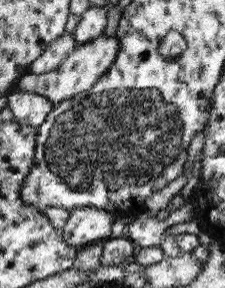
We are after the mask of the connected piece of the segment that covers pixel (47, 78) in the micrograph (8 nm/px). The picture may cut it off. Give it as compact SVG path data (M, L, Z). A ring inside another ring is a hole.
M105 35L92 40L92 42L79 45L70 56L61 62L57 69L43 74L26 74L17 82L17 91L31 94L38 94L48 98L52 104L59 104L76 94L89 90L100 76L115 62L117 54L121 52L121 41L116 36L106 37Z

